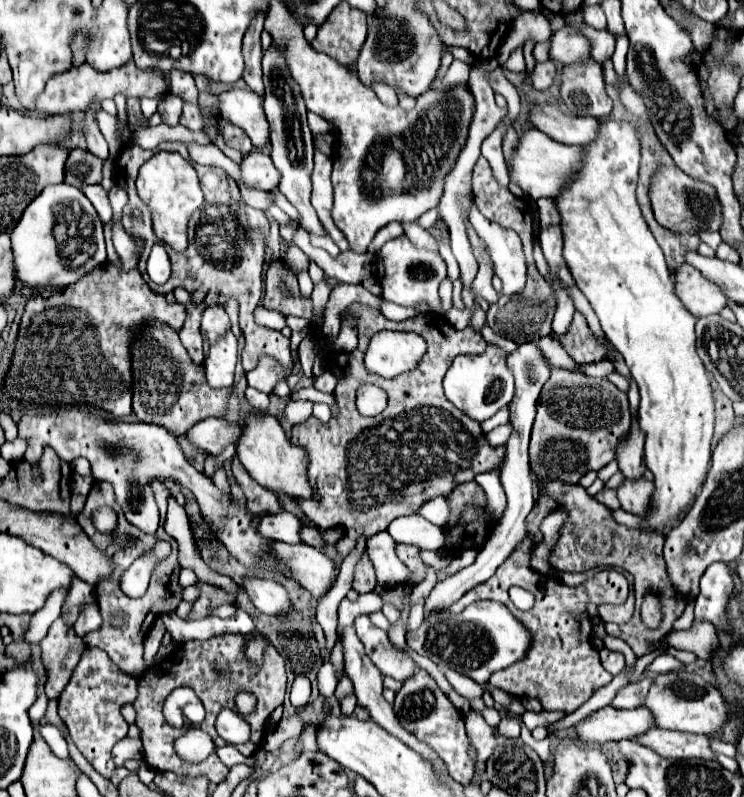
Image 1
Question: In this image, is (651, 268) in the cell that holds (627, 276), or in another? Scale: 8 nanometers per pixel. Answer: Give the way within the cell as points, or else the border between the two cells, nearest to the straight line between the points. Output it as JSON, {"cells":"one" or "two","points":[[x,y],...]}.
{"cells":"one","points":[[640,272]]}

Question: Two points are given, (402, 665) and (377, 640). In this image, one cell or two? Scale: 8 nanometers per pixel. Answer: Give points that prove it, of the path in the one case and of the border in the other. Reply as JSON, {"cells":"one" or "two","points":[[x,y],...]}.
{"cells":"one","points":[[387,656]]}

